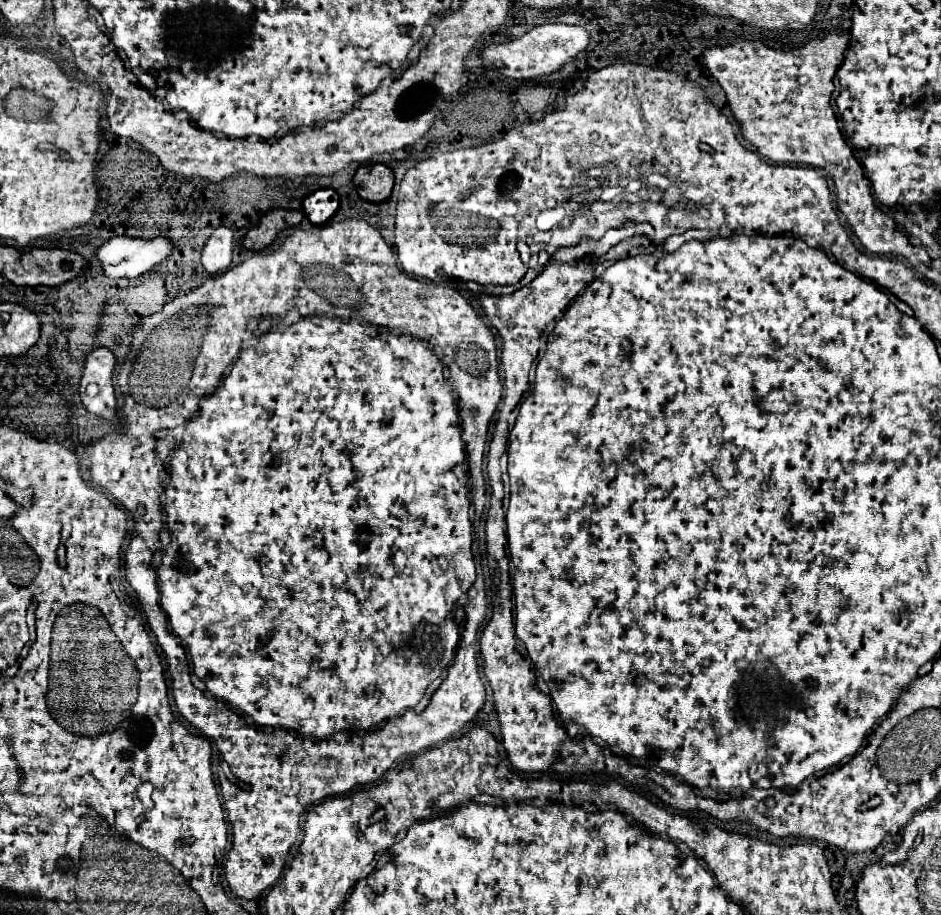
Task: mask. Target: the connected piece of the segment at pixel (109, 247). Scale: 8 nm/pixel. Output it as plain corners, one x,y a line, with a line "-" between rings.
112,237
98,249
98,261
108,277
140,277
154,265
166,261
174,253
168,237

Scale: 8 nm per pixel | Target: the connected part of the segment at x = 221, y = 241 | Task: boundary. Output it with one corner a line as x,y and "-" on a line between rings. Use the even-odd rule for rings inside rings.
218,227
204,245
202,265
208,273
226,271
234,255
234,237
228,227

